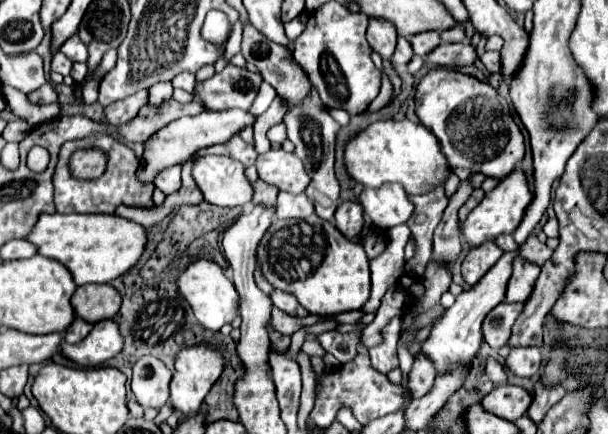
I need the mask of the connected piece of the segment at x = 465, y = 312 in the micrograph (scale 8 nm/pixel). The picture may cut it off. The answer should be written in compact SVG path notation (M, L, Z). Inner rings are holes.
M519 249L505 253L493 265L493 269L485 277L481 277L481 281L477 285L473 285L469 291L461 293L457 297L457 301L445 311L441 321L431 329L429 337L423 341L421 353L431 359L437 375L445 375L445 373L453 371L457 365L469 363L475 357L475 353L479 351L481 339L483 339L483 335L479 333L479 325L483 323L483 317L505 299L505 287L511 277L511 257L515 257L515 253L519 253Z

